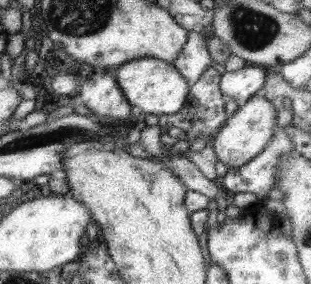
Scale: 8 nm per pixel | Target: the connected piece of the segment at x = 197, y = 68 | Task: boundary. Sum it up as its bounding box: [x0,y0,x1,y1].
[173,31,212,84]

